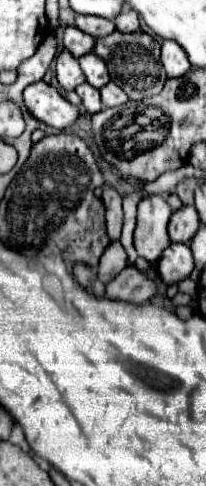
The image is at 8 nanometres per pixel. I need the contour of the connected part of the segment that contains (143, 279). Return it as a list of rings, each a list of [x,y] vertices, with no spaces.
[[[126,266],[114,280],[106,284],[106,298],[144,304],[158,294],[158,284],[136,266]]]

